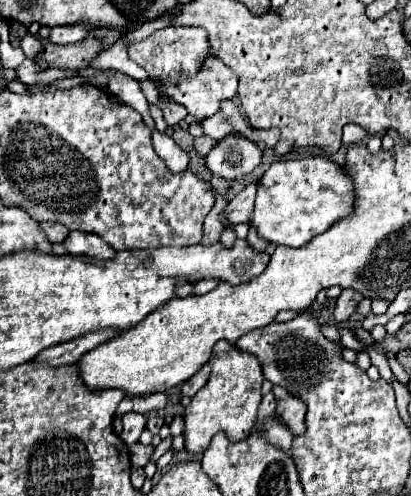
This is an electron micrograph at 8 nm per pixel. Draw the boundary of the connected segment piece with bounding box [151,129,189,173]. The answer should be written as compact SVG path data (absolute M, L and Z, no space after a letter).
M157 129L152 131L151 137L155 153L167 163L167 167L173 173L181 173L181 171L187 169L189 157L187 157L187 153L171 137L167 137L165 133L161 133Z

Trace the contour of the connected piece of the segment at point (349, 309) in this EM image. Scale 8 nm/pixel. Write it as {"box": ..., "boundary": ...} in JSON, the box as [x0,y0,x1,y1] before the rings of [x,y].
{"box":[333,289,365,321],"boundary":[[[343,289],[341,291],[341,295],[337,297],[337,305],[335,305],[335,311],[333,311],[333,315],[335,315],[335,321],[347,321],[349,317],[351,317],[351,313],[355,311],[355,307],[363,301],[365,297],[363,295],[359,295],[357,291],[349,291],[349,289]]]}

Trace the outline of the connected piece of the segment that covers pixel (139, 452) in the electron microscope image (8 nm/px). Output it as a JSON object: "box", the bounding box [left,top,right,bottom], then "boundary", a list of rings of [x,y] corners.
{"box":[129,443,155,467],"boundary":[[[135,443],[129,447],[129,455],[131,455],[131,465],[135,467],[145,467],[145,463],[151,459],[155,447],[153,445],[143,445],[143,443]]]}

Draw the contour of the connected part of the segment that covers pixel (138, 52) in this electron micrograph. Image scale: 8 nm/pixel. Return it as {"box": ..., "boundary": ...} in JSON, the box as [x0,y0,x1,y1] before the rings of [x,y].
{"box":[127,27,209,83],"boundary":[[[167,27],[167,29],[155,31],[143,41],[129,43],[127,53],[137,65],[141,65],[147,71],[147,75],[153,81],[171,83],[177,79],[191,79],[193,75],[197,75],[197,71],[201,69],[209,53],[209,45],[207,45],[207,35],[201,27]]]}

